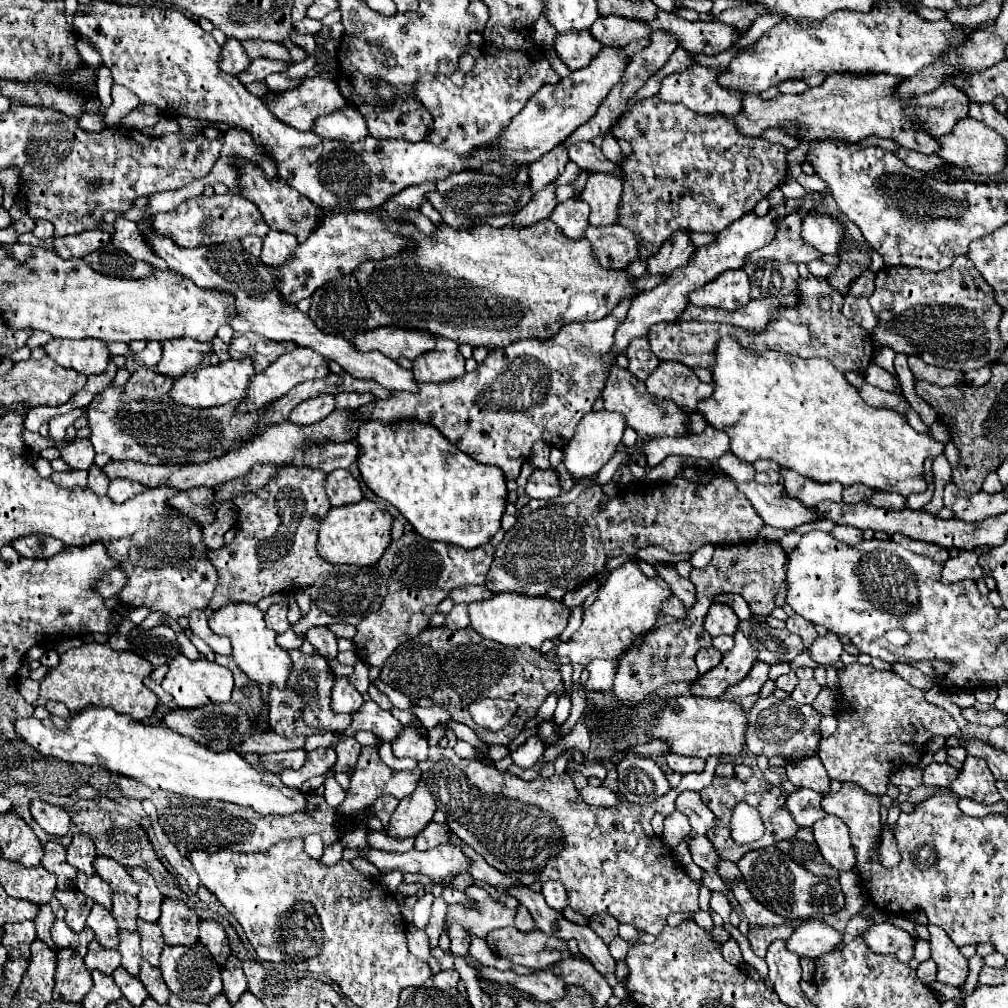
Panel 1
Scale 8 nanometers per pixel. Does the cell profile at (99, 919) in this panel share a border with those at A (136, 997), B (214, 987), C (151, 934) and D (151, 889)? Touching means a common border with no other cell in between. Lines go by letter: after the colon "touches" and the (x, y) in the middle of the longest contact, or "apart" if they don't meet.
A: apart
B: apart
C: apart
D: apart

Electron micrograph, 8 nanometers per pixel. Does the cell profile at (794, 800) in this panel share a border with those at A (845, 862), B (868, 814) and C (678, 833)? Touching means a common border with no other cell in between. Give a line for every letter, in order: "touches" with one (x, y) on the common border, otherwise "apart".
A: touches (817, 819)
B: touches (821, 806)
C: apart

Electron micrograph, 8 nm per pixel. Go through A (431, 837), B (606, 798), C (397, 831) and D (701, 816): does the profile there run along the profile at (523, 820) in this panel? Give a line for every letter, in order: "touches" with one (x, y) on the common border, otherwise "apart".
A: touches (450, 829)
B: touches (596, 805)
C: touches (430, 792)
D: touches (681, 792)

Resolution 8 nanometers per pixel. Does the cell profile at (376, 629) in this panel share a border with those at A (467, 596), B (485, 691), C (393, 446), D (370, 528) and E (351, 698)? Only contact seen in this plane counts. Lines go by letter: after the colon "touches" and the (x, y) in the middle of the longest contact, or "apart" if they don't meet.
A: touches (465, 585)
B: touches (402, 643)
C: touches (448, 543)
D: touches (383, 552)
E: apart

